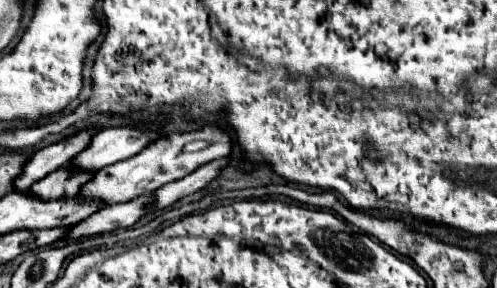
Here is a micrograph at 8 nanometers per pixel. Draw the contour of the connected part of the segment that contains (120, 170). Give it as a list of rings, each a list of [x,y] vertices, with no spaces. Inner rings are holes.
[[[207,124],[197,132],[183,132],[183,134],[175,132],[171,136],[151,142],[147,148],[143,148],[133,158],[121,160],[113,166],[105,166],[105,170],[99,170],[95,174],[95,178],[89,180],[81,188],[81,194],[85,194],[87,198],[99,198],[107,204],[129,202],[129,198],[137,198],[145,192],[155,192],[159,186],[165,186],[173,180],[181,180],[185,174],[191,174],[193,170],[197,170],[199,166],[207,164],[211,160],[229,156],[229,152],[231,152],[231,136],[215,124]],[[193,140],[207,140],[207,142],[211,142],[211,146],[205,150],[199,150],[199,152],[187,152],[185,144],[193,142]]]

